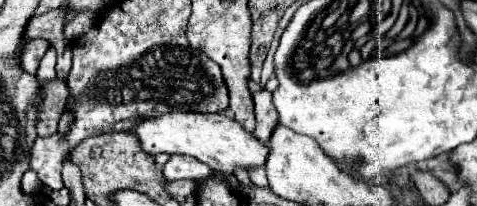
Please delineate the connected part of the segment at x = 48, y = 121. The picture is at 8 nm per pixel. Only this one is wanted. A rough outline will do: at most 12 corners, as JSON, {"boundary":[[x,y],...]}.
{"boundary":[[64,81],[41,82],[37,134],[51,136],[69,95]]}

